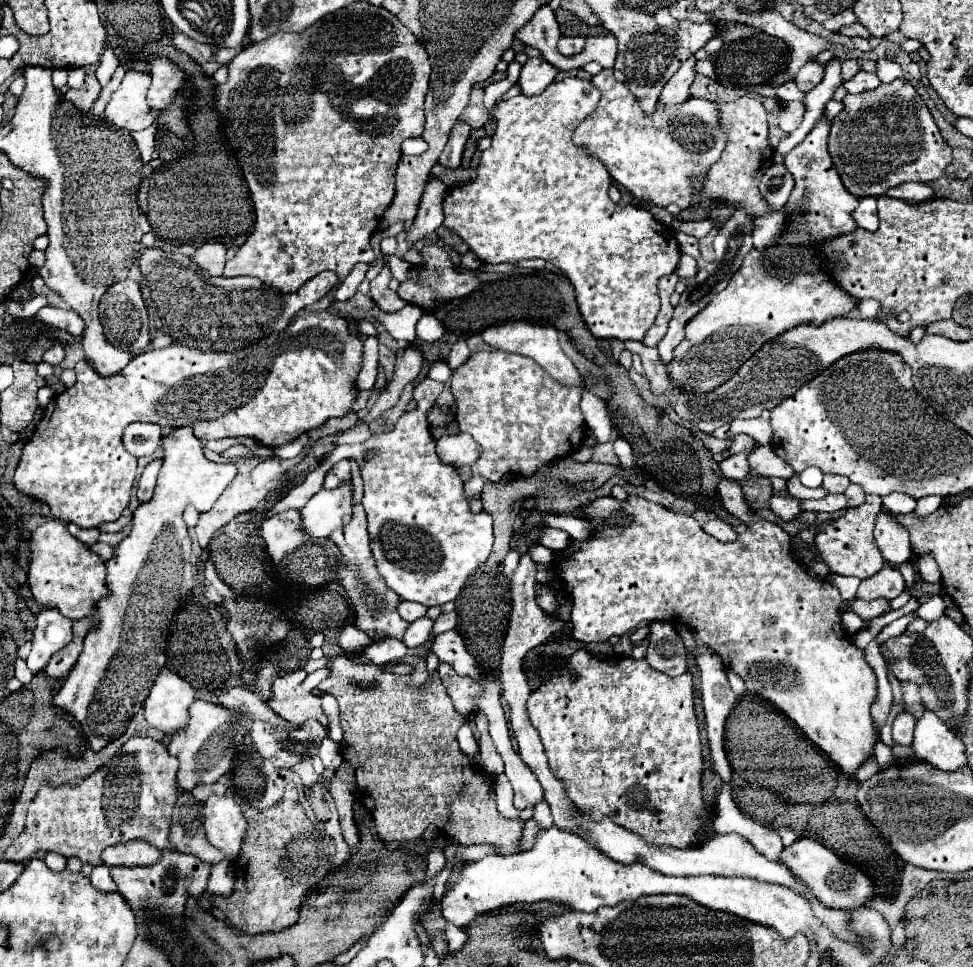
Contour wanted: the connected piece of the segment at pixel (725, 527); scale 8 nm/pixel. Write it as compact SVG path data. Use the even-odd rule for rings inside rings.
M713 519L709 523L703 525L703 529L713 535L717 541L721 543L729 543L735 541L737 538L737 533L733 530L732 526L721 519Z

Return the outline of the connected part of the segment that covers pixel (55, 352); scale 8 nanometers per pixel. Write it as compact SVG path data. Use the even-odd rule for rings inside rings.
M55 345L53 349L49 349L49 351L43 355L43 361L45 361L45 363L51 363L51 365L59 365L63 359L65 359L65 351L63 351L61 345Z

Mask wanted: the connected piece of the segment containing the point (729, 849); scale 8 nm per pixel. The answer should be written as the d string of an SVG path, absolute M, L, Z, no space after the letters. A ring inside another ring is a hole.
M583 811L577 813L577 823L585 829L585 839L595 845L601 853L605 853L607 857L611 857L613 861L619 861L623 865L633 865L633 863L641 863L657 873L667 873L667 875L675 875L675 877L685 877L685 875L725 875L725 877L751 877L763 883L777 883L777 885L785 885L795 893L801 893L809 899L813 911L817 917L821 917L821 923L825 927L829 927L837 937L845 939L845 941L853 941L855 933L853 929L849 929L849 913L845 913L845 909L831 909L825 907L823 903L819 903L809 889L797 881L797 877L783 865L769 861L767 857L763 857L761 853L755 851L755 847L741 835L717 835L709 841L705 841L699 847L689 847L689 849L673 849L673 847L659 847L653 843L643 841L639 835L627 831L625 827L615 825L611 819L603 819L603 821L593 821L589 815L585 815Z

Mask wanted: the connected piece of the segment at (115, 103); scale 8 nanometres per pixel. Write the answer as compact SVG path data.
M131 69L127 71L123 83L119 89L111 95L107 107L105 107L105 117L127 131L139 131L149 127L155 117L149 113L147 105L147 89L151 85L151 77L145 75L143 71Z

